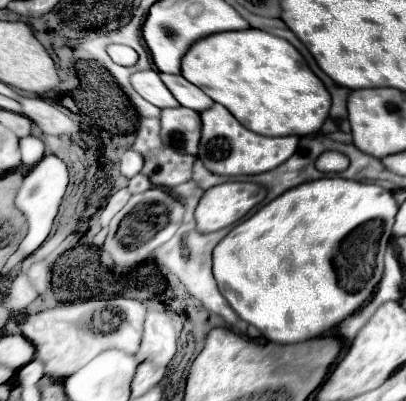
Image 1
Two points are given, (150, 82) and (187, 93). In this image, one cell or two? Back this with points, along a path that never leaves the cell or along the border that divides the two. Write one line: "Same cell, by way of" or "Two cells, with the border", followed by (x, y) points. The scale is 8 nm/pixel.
Two cells, with the border (164, 83), (166, 84), (167, 90), (170, 90), (170, 93), (176, 98), (176, 101), (178, 101), (179, 106)

